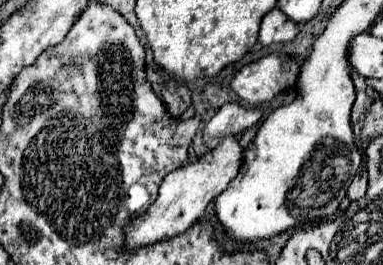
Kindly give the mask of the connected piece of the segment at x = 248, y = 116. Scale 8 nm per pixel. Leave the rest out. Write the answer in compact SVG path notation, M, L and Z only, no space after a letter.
M229 101L205 125L205 131L203 131L205 143L209 147L217 147L219 141L223 141L225 137L235 137L255 127L259 119L261 119L259 107L245 107L237 101Z

